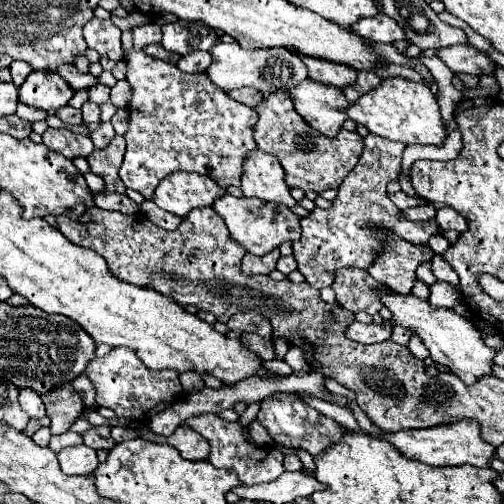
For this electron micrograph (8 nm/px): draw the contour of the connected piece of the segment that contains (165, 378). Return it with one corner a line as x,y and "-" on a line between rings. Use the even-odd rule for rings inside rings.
113,348
107,356
95,358
85,372
97,390
97,404
111,408
119,418
143,420
171,406
181,396
181,382
175,370
149,370
129,348

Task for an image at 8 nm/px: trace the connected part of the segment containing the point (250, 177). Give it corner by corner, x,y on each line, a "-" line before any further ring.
253,150
243,168
245,172
241,178
241,190
245,196
255,196
289,208
297,204
289,194
289,186
285,184
285,170
281,170
277,158
265,154
263,150

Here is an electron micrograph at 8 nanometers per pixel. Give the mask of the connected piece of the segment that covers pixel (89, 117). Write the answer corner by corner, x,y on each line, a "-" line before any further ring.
95,102
83,104
83,122
99,122
101,120
101,108

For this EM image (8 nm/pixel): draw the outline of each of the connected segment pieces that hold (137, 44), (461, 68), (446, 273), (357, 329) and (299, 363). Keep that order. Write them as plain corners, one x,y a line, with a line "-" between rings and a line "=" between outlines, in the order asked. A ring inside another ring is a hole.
145,24
133,28
133,48
141,50
153,42
161,42
161,28
157,24
=
449,46
439,50
439,58
453,70
453,72
465,72
471,76
493,76
497,64
489,58
487,52
475,50
473,46
=
435,256
435,258
431,260
431,270
433,270
433,274
435,274
437,280
447,282
447,284
451,284
451,286
457,286
457,284
459,284
457,272
455,272
441,256
=
353,320
353,324
347,326
345,330
345,336
355,340
355,342
363,342
363,344
375,344
375,342
385,342
389,340
393,328
383,322
383,324
377,324
377,322
371,322
371,324
361,324
357,320
=
289,346
289,352
285,354
285,362
297,372
297,370
301,370
305,366
305,356
297,346

